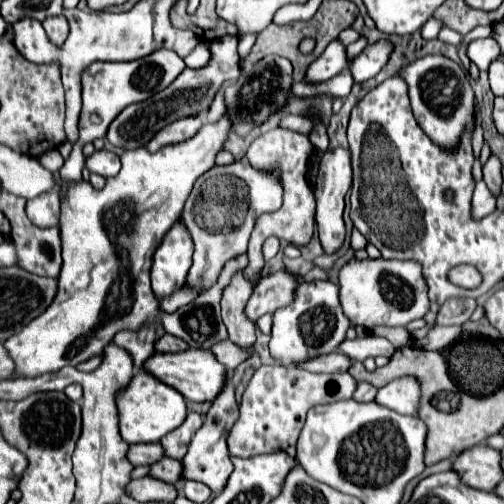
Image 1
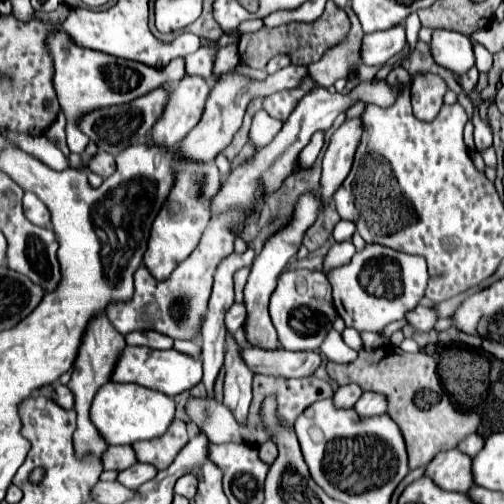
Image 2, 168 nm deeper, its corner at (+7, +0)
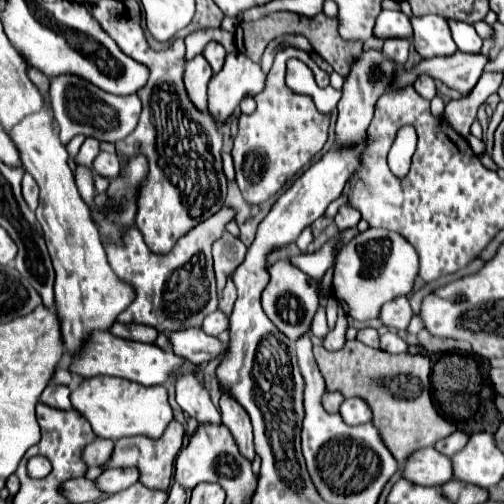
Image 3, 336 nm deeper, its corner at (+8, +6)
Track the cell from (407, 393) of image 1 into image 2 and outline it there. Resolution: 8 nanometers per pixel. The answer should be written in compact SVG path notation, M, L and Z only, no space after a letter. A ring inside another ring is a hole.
M367 391L361 395L361 399L355 403L355 411L363 417L383 415L387 413L387 399L383 395L377 395L373 391Z

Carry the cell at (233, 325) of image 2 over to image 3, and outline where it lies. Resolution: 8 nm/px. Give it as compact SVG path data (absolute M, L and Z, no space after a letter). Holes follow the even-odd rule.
M214 311L214 313L210 313L208 317L204 317L200 329L204 329L204 333L216 337L216 335L220 335L222 331L228 329L228 317L226 317L224 313L220 313L220 311Z

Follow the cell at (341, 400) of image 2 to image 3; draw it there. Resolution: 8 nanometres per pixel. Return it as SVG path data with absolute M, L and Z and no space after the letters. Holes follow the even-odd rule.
M324 393L324 397L322 397L322 405L328 413L336 413L342 401L344 401L344 397L340 393Z

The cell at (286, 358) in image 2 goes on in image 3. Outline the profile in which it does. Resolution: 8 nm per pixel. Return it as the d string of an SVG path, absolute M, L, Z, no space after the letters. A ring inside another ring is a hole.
M182 329L176 333L168 333L168 341L178 357L194 365L206 365L226 349L226 345L222 345L216 337L206 335L202 329Z

